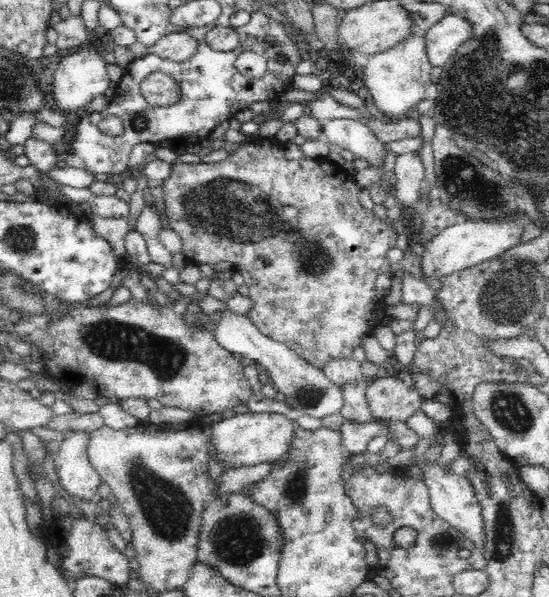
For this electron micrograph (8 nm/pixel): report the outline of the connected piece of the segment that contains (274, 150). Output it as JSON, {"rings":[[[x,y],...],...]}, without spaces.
{"rings":[[[263,137],[242,144],[219,162],[180,163],[176,161],[171,165],[171,175],[163,181],[163,188],[165,188],[165,193],[163,193],[165,215],[169,218],[173,231],[183,238],[183,253],[187,259],[197,265],[205,263],[213,265],[221,261],[229,261],[237,265],[237,271],[245,277],[252,301],[251,311],[246,317],[259,329],[260,333],[267,335],[267,338],[286,343],[302,359],[314,367],[323,369],[331,359],[354,358],[366,334],[372,334],[373,329],[382,325],[382,318],[387,314],[388,308],[383,297],[379,296],[375,289],[375,281],[388,262],[385,256],[387,251],[395,247],[398,236],[395,230],[374,212],[363,208],[359,202],[361,188],[355,184],[355,176],[346,172],[343,162],[339,159],[331,156],[317,160],[307,157],[300,160],[289,159],[281,143],[269,137]]]}

